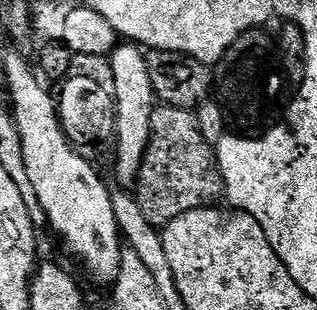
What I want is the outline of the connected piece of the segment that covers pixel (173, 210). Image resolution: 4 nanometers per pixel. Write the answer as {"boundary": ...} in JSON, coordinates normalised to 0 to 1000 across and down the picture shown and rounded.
{"boundary":[[[508,335],[479,365],[473,461],[461,474],[448,539],[423,587],[423,632],[448,668],[448,694],[461,694],[470,719],[495,732],[530,726],[562,706],[562,694],[587,694],[587,681],[678,665],[691,652],[681,645],[707,635],[707,581],[694,561],[694,529],[681,519],[681,484],[672,458],[653,455],[637,435],[615,361]]]}

